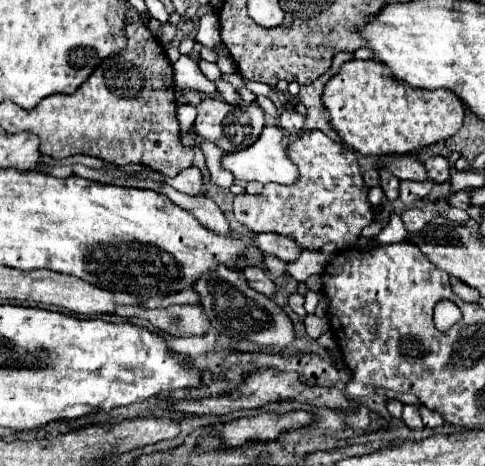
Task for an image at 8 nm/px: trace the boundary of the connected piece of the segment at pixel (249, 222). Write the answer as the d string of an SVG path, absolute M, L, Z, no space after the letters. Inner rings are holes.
M318 129L302 131L298 139L288 147L288 155L300 171L296 183L266 183L260 195L244 193L234 197L234 217L252 231L282 233L296 239L306 249L318 251L324 243L330 241L340 249L352 247L362 229L370 225L376 215L368 201L368 187L360 175L356 155L346 145L334 143Z

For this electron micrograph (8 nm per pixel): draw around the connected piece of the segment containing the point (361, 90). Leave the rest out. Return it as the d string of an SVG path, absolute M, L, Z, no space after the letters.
M352 59L344 63L340 71L326 83L322 103L330 111L330 123L340 135L340 139L348 147L356 149L358 153L372 155L372 157L414 153L422 147L444 141L462 127L462 119L464 119L464 103L450 89L436 89L436 91L412 89L410 85L400 83L394 77L386 77L384 65L374 59L368 61Z

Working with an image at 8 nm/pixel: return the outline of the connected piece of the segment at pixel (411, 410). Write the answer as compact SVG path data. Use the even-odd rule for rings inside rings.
M404 405L404 411L402 411L402 421L410 427L410 429L422 429L422 419L420 419L420 413L414 405Z

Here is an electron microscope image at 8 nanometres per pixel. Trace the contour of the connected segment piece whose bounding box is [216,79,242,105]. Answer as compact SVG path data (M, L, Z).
M218 79L216 81L216 89L218 89L218 93L224 97L224 101L226 103L230 103L230 105L238 105L242 99L240 99L240 93L230 85L230 83L226 83L224 79Z

